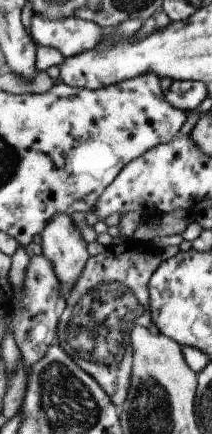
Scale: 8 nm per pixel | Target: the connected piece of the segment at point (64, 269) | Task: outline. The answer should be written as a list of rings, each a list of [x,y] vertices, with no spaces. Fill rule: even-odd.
[[[55,215],[39,237],[41,237],[41,255],[47,259],[52,274],[59,281],[59,297],[65,299],[67,295],[71,295],[71,291],[75,289],[75,283],[82,277],[83,266],[88,258],[82,232],[75,227],[70,215]]]

